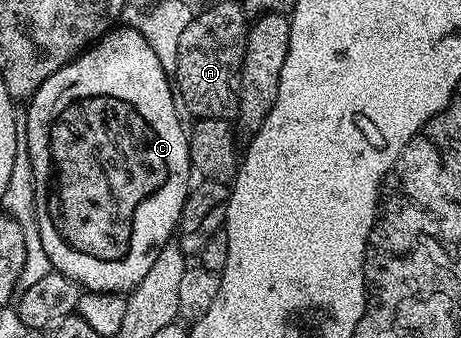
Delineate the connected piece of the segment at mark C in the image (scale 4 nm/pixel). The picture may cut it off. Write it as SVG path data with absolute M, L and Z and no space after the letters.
M116 26L107 35L95 41L90 48L80 52L74 60L61 66L57 74L49 74L49 78L45 78L45 82L41 82L39 89L29 97L27 106L25 147L29 150L35 179L35 221L41 234L41 246L45 246L45 254L49 258L52 269L65 274L70 280L75 281L80 289L88 292L130 293L131 289L137 286L137 282L145 278L157 254L161 254L165 245L172 243L179 226L181 210L185 206L188 191L193 184L191 155L187 145L189 132L185 124L183 128L182 122L179 121L180 109L177 107L177 96L173 91L169 73L161 66L161 62L157 62L157 54L153 54L153 46L149 46L149 42L138 27Z

